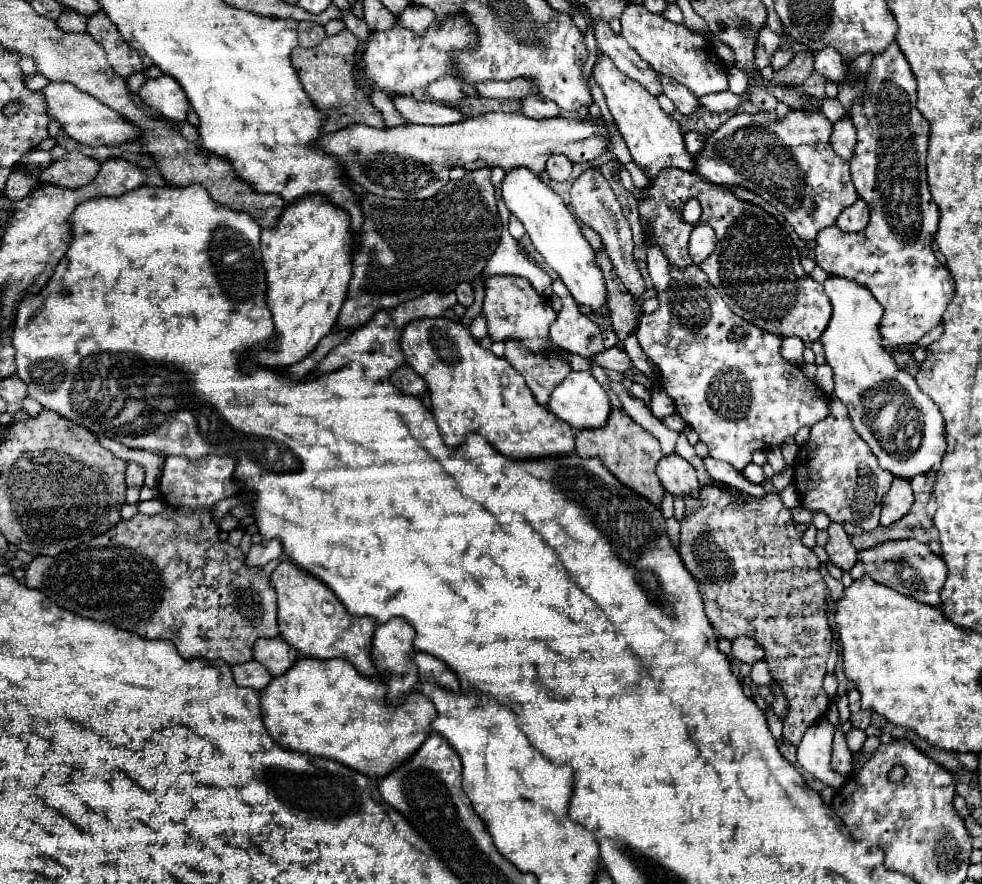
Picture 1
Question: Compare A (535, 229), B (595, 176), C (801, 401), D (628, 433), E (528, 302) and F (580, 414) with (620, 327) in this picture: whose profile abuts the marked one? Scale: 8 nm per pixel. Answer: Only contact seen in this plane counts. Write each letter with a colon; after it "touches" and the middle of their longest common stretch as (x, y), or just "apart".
A: touches (603, 281)
B: touches (616, 273)
C: touches (637, 322)
D: apart
E: apart
F: apart

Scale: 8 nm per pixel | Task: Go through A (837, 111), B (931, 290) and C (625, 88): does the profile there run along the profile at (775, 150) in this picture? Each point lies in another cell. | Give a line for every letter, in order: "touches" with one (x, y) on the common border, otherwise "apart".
A: touches (825, 115)
B: touches (852, 180)
C: touches (693, 162)

